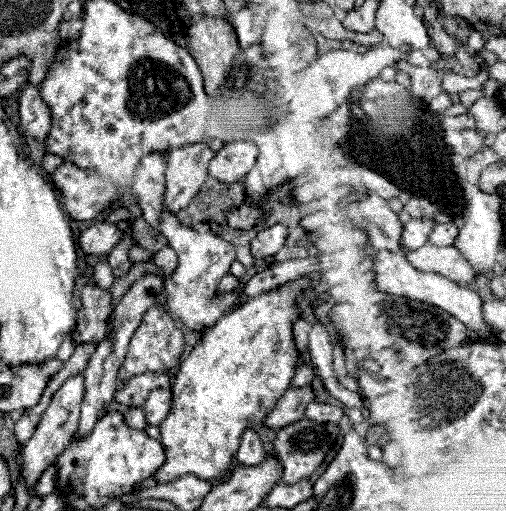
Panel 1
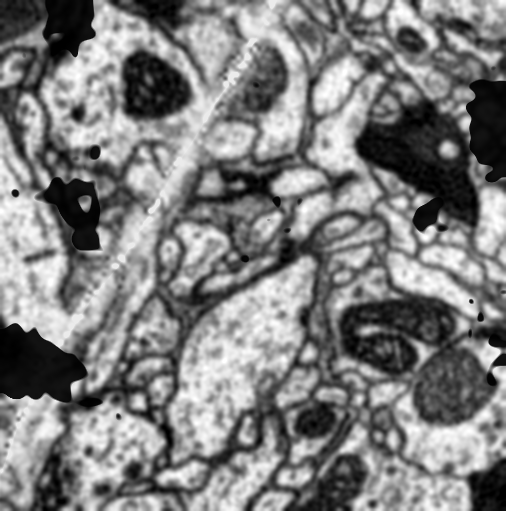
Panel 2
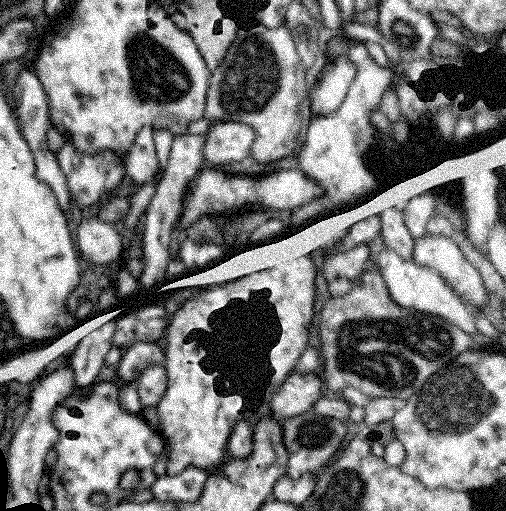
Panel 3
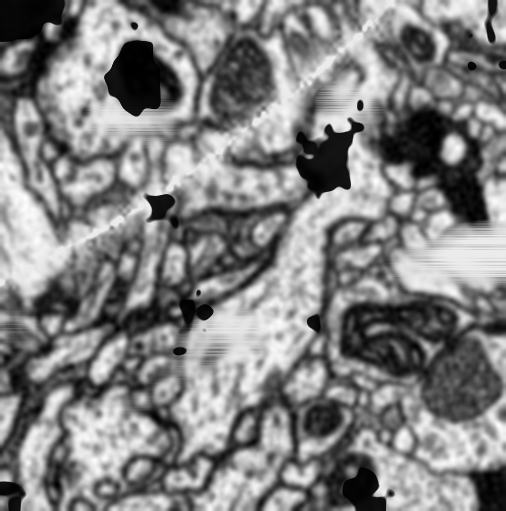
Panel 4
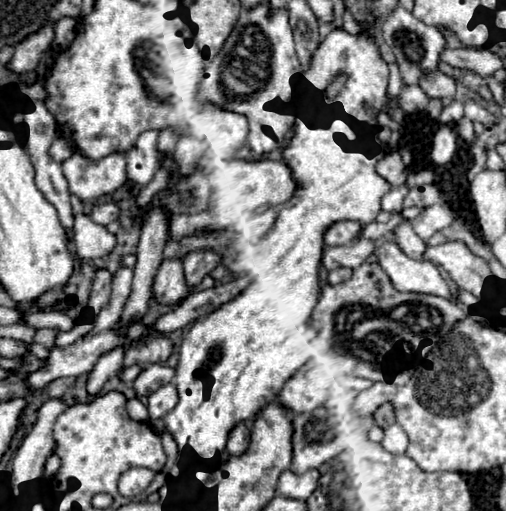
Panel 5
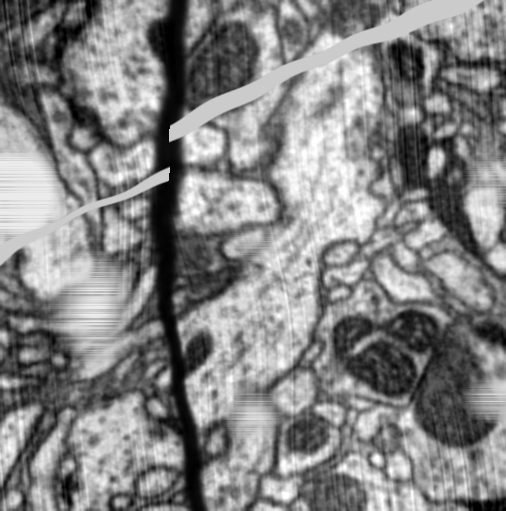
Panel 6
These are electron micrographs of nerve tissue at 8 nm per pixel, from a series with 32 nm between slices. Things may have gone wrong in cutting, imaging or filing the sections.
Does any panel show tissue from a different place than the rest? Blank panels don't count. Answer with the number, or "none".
none

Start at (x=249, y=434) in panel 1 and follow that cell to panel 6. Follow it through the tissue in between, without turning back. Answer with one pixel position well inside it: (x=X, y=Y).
(x=216, y=440)

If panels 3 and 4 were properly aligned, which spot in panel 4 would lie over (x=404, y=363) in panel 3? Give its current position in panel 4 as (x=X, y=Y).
(x=408, y=346)

